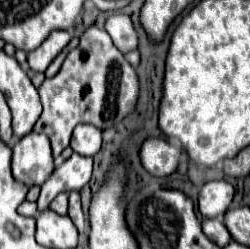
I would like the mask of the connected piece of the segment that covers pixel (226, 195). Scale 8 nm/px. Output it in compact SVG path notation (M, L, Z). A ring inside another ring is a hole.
M224 180L206 182L198 192L198 210L204 218L222 216L228 210L232 198L234 198L234 188L228 182Z

